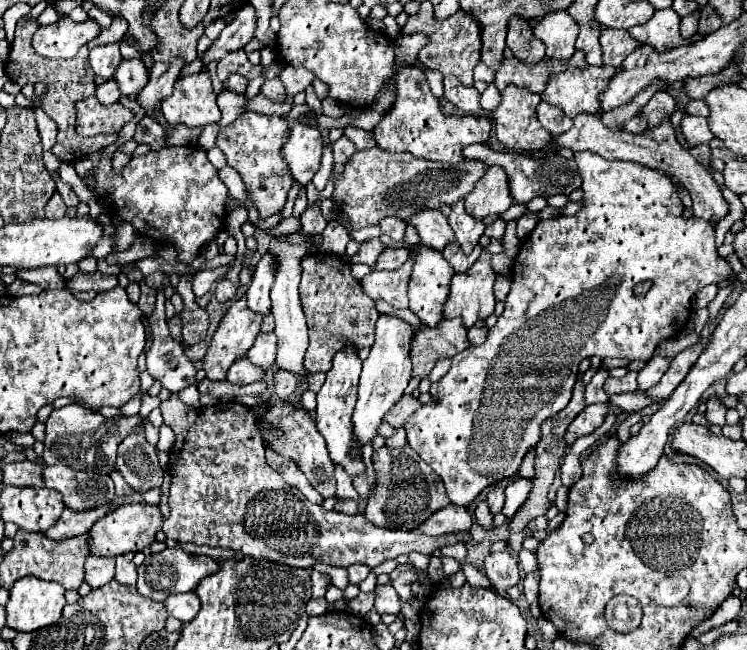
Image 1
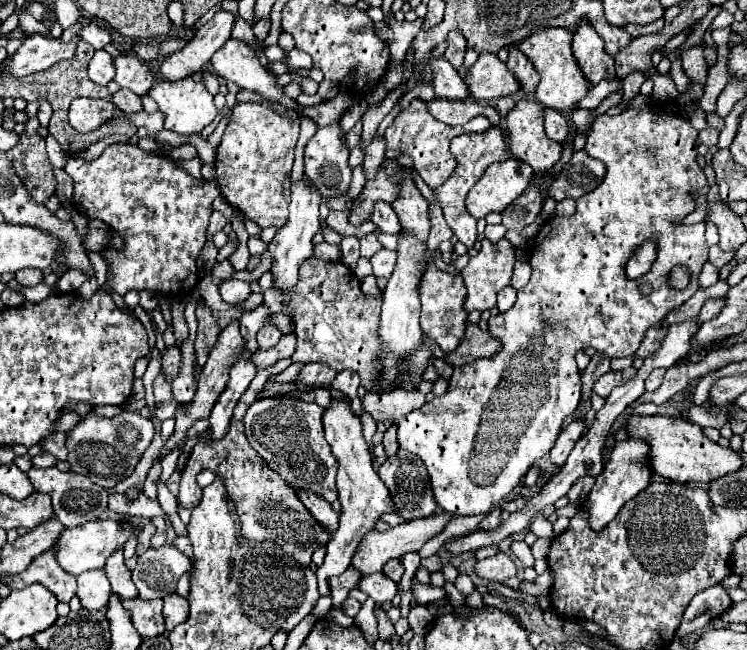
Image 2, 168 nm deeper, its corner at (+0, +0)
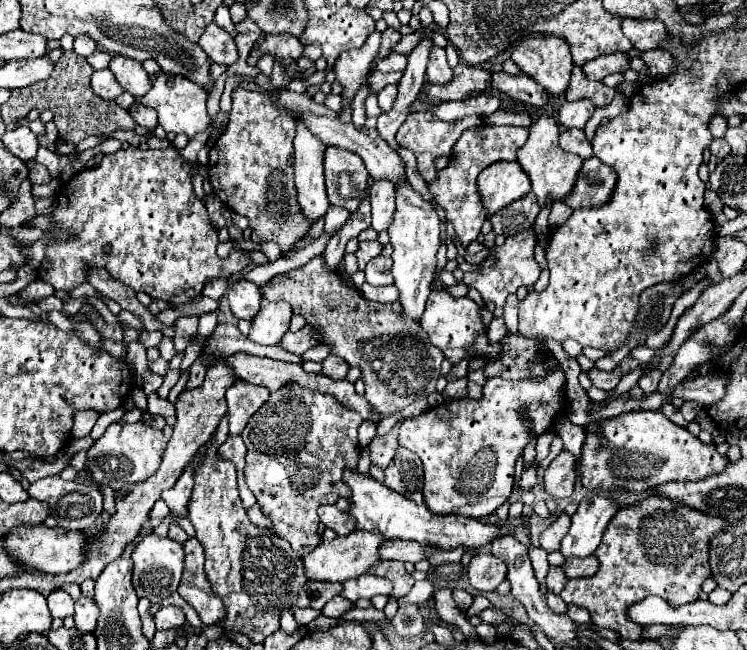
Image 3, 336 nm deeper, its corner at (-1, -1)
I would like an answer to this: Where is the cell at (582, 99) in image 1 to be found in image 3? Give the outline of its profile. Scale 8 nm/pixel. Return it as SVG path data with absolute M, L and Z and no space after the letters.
M527 36L511 54L511 60L537 80L551 96L567 90L573 60L567 42L557 36Z

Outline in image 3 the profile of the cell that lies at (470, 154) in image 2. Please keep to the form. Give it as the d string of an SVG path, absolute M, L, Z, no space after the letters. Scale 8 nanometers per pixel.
M481 124L477 128L465 130L453 146L447 168L443 168L439 176L433 182L429 182L429 192L433 194L437 204L445 210L445 218L447 222L453 224L463 246L467 246L479 236L481 224L487 220L487 210L483 210L481 194L477 190L477 176L493 162L515 160L517 150L523 146L523 142L527 142L527 138L529 138L529 128L517 128L517 126Z

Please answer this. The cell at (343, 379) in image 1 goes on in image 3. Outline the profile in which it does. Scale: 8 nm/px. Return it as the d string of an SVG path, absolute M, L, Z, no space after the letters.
M357 470L345 472L345 482L353 490L351 496L351 508L349 512L357 518L357 528L371 530L375 534L381 534L385 540L413 540L423 546L435 546L439 550L455 550L455 548L483 548L495 538L513 534L513 528L507 528L507 532L501 532L497 524L487 524L477 518L469 516L437 516L431 514L425 506L417 506L415 502L403 498L401 494L389 490L385 484L379 484L375 478L367 478L357 474Z

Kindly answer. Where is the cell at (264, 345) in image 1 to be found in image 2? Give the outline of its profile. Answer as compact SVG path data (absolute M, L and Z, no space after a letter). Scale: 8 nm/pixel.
M266 321L266 325L264 325L264 327L258 331L258 335L256 335L256 339L258 339L258 349L264 351L264 349L274 347L280 337L282 337L282 333L280 333L276 327L272 327L270 321Z

